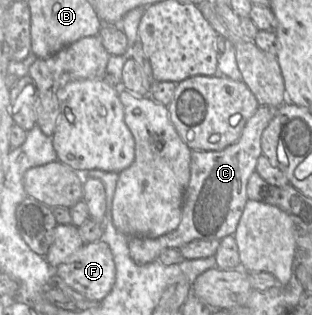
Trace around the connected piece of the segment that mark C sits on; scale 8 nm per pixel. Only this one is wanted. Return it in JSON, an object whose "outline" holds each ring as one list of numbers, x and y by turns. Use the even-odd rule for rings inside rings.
{"outline":[[259,105,247,121,240,138,221,151,191,151,190,180,182,202,182,218,179,226,158,238,129,237,130,256,136,264,144,265,158,260,166,248,180,249,194,240,222,240,234,235,247,197,247,183,256,171,258,158,263,154,261,136,277,113,278,107]]}

